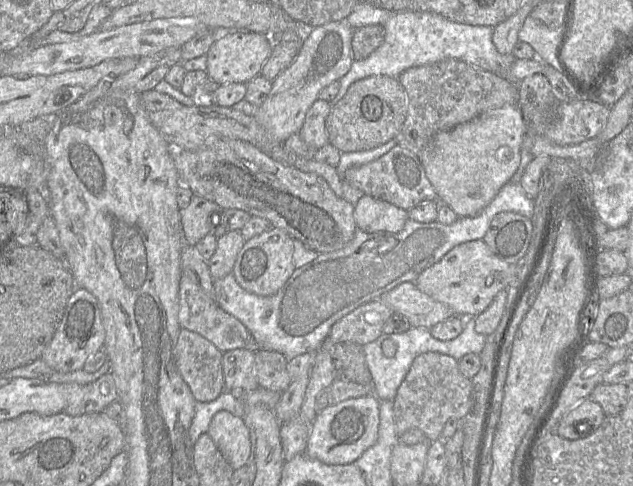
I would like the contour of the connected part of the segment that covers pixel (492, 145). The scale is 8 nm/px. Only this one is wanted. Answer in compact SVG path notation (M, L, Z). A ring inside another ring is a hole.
M505 105L487 111L475 119L440 132L422 150L418 158L425 175L434 188L437 200L449 206L459 217L475 217L495 198L500 189L517 172L521 163L521 149L527 136L527 125L518 105Z

